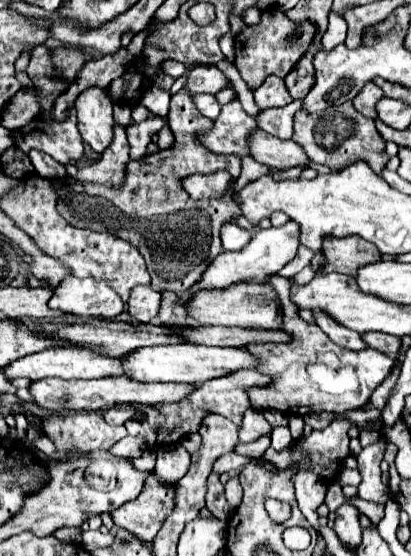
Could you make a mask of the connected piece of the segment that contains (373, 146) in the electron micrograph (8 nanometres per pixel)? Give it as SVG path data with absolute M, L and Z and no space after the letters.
M350 102L328 108L320 114L296 112L292 140L304 148L304 152L314 164L324 164L324 166L330 166L332 170L340 170L354 160L364 160L370 164L370 168L376 174L380 174L388 162L388 158L382 154L386 142L376 132L374 120L362 116Z

